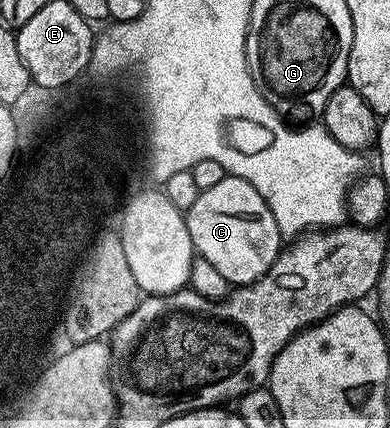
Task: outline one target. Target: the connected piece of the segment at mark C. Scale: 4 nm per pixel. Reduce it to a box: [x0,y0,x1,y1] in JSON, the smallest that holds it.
[184,176,284,288]

